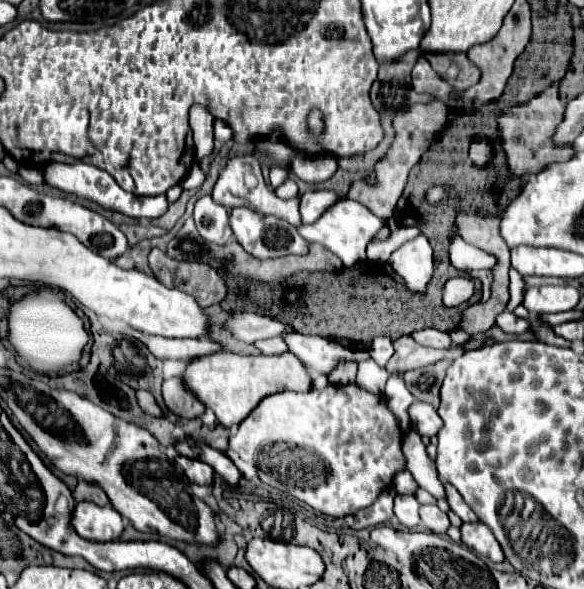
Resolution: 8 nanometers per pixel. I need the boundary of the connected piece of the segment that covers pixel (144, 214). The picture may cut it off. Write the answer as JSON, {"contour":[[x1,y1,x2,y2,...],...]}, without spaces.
{"contour":[[50,163,44,171,44,181,52,187,58,187,66,193,74,193,82,199,90,199,94,203,98,203,100,207,104,209,110,209,110,211,118,211,118,213,124,213,128,217,136,217,136,219,156,219,160,215,166,213,168,209,168,201,164,195,156,195,156,197,134,197,132,193,126,193,122,191,116,181,106,173,106,171,100,171,96,167,90,167,86,163,74,163,74,165,64,165,64,163]]}

